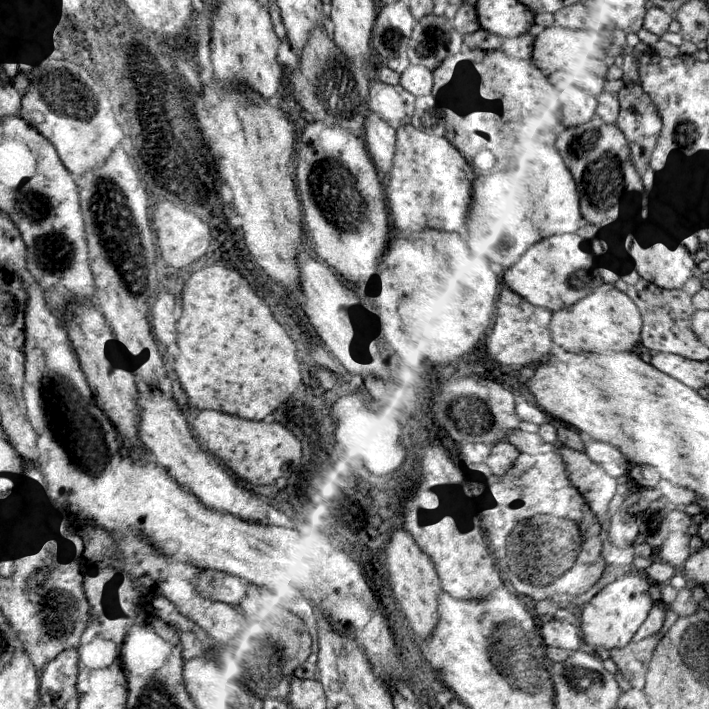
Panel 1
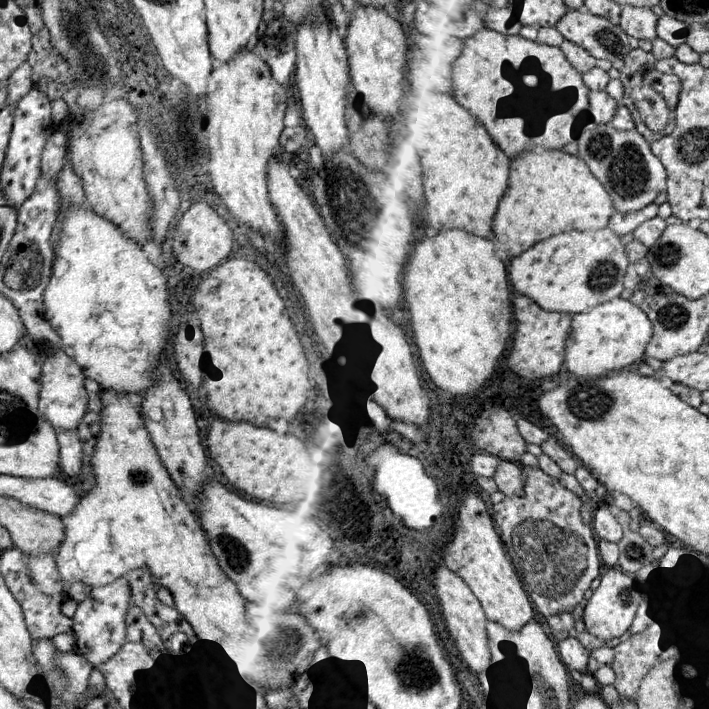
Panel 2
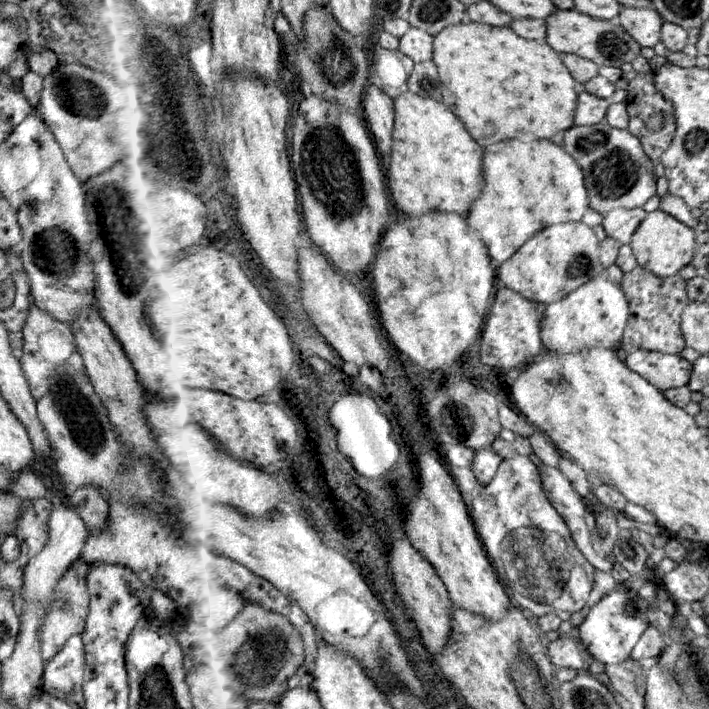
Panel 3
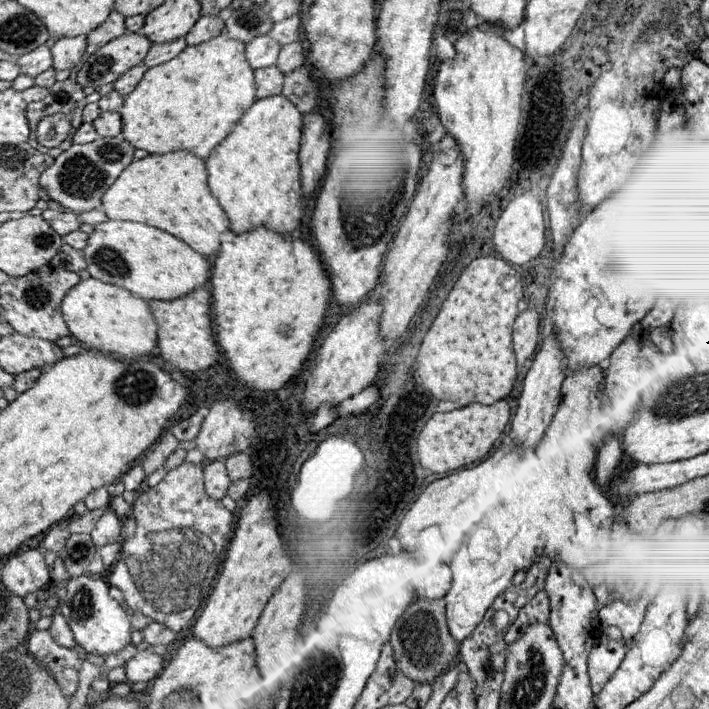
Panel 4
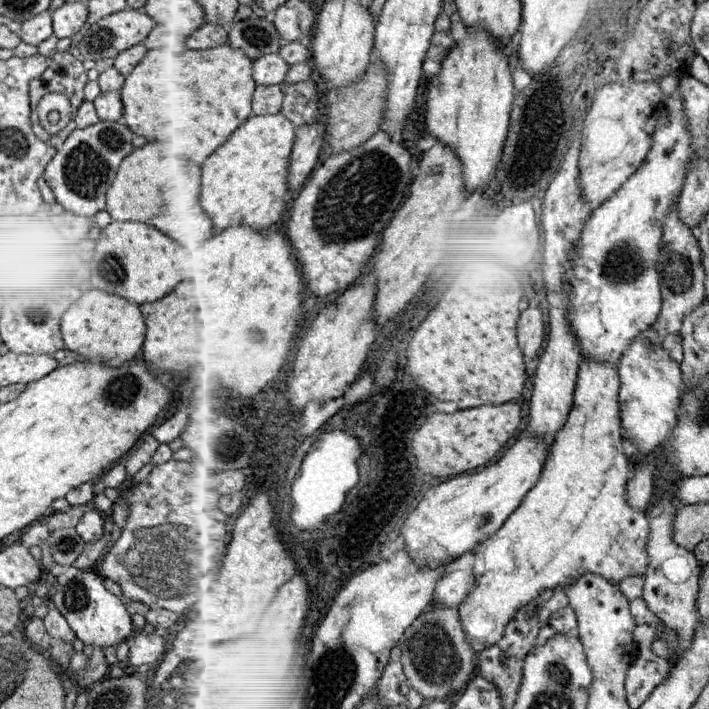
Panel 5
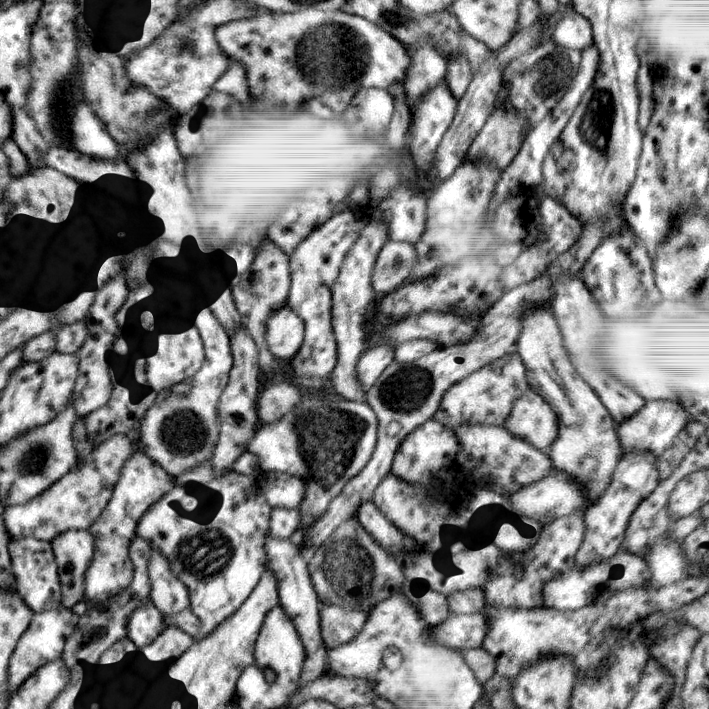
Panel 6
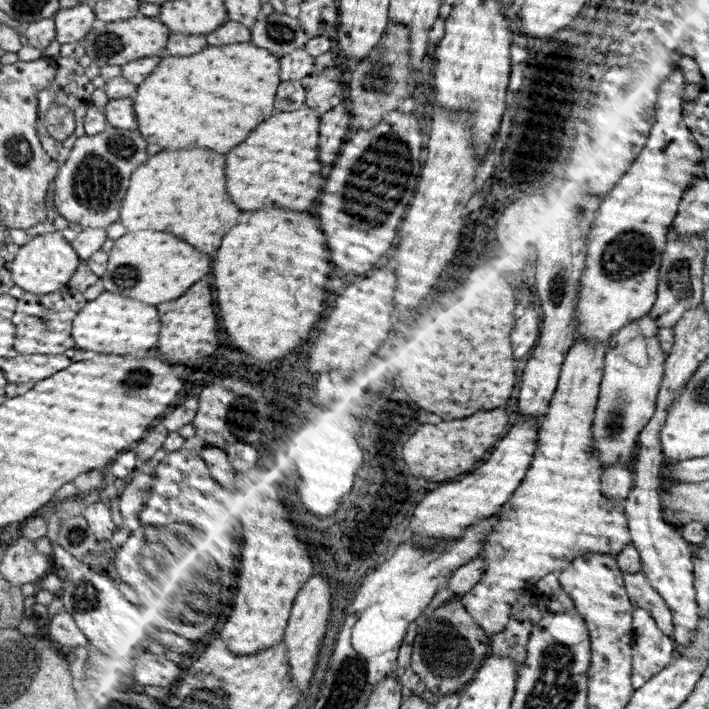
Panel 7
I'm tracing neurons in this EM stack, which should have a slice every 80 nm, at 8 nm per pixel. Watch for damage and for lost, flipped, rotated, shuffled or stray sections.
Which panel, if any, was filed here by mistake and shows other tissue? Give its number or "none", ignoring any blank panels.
6

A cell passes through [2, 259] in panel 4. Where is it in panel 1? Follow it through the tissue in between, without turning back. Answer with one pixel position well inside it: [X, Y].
[659, 260]

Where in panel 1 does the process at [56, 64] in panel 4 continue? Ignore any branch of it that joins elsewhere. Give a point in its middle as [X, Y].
[624, 5]

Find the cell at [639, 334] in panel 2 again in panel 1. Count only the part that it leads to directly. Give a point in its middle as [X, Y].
[609, 323]

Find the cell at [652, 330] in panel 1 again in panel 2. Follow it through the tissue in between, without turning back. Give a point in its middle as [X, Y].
[680, 324]

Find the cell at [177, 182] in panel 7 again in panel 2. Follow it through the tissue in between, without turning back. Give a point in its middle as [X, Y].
[547, 192]

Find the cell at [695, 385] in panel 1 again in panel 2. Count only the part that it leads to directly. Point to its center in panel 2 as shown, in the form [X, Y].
[696, 369]

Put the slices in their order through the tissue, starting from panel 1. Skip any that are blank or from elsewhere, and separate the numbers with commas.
1, 3, 7, 5, 4, 2

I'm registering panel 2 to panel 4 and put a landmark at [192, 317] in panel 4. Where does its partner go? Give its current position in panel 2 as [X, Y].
[523, 323]

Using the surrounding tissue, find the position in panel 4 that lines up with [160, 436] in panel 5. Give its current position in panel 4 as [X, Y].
[181, 434]

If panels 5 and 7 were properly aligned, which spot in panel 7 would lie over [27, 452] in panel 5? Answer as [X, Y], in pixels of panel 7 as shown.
[35, 439]

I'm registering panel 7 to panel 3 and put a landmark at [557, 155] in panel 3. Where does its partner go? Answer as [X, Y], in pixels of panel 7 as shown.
[157, 161]

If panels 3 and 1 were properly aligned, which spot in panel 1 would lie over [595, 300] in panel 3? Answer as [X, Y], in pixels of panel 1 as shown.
[607, 311]

